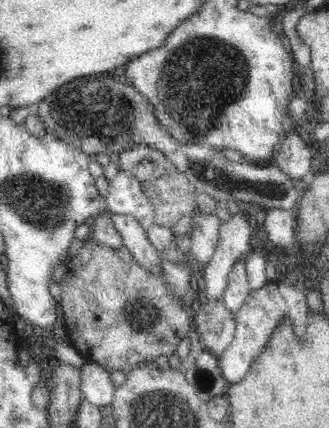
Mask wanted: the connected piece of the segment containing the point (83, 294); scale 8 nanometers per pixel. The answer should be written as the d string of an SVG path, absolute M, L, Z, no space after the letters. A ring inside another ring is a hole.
M88 238L68 260L68 271L61 280L60 304L68 341L81 353L85 363L96 362L111 373L117 370L127 373L140 363L152 362L157 356L170 357L176 353L181 338L187 337L193 325L193 307L186 307L173 297L165 281L143 268L125 245L116 249Z

